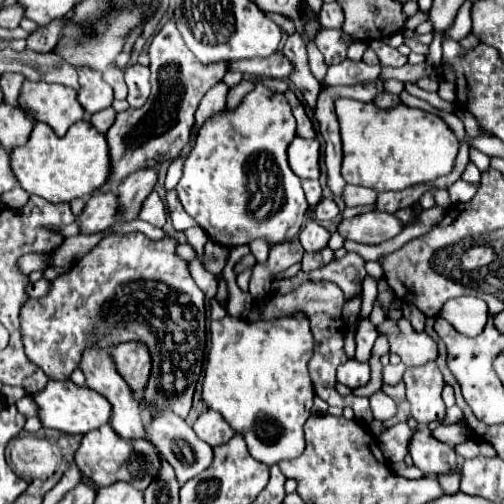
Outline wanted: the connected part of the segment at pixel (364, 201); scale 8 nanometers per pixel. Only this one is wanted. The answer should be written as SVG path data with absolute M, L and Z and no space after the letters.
M348 186L342 190L342 200L346 208L350 206L372 206L376 202L376 192L368 188L358 188L358 186Z

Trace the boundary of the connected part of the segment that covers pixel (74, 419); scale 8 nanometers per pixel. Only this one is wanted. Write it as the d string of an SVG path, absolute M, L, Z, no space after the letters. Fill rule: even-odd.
M70 380L64 382L48 382L48 386L34 394L36 404L40 406L40 420L44 424L44 428L54 428L66 434L86 434L90 430L96 430L104 424L110 422L112 416L112 406L110 402L98 394L96 390L90 390L88 386L76 386Z

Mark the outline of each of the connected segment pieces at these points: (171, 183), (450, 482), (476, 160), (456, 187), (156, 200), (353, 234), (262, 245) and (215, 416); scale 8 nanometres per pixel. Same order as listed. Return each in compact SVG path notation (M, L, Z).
M176 158L176 160L170 164L170 168L168 168L166 182L164 182L164 186L166 186L168 192L174 190L180 178L182 178L182 162L184 162L184 158Z
M458 470L454 472L454 476L438 476L438 482L444 490L444 494L456 494L460 490L460 476Z
M470 148L469 158L481 172L486 171L490 167L490 158L475 148Z
M458 180L448 188L452 202L468 202L476 194L476 190L478 190L476 184L470 184L470 182L464 182L464 180Z
M153 190L152 194L146 198L146 202L140 210L140 218L158 226L158 228L162 228L166 224L166 206L156 190Z
M368 212L350 220L342 220L338 232L344 238L364 242L364 244L380 244L388 238L394 238L404 230L404 224L386 212Z
M265 238L255 239L249 244L250 252L257 262L265 262L269 254L269 245Z
M208 410L204 412L196 424L194 424L194 432L206 442L210 444L212 448L214 446L220 446L220 444L226 444L236 432L230 428L230 424L214 410Z

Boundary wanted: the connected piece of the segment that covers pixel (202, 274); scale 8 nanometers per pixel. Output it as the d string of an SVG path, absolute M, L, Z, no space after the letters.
M192 258L192 260L188 262L188 266L190 266L190 274L192 274L194 282L202 288L202 292L206 294L206 298L208 298L208 300L214 298L214 296L216 296L216 290L218 290L218 280L216 280L216 276L212 276L208 270L204 270L204 266L202 266L196 258Z

